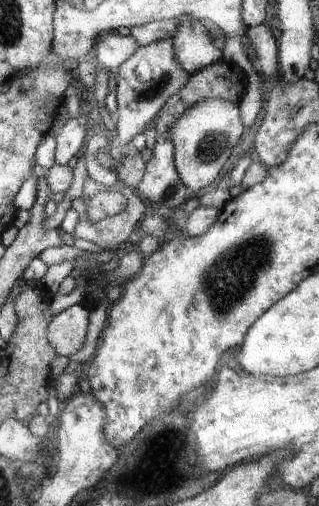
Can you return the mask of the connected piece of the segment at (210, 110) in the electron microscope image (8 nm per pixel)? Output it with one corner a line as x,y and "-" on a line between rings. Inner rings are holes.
221,98
199,100
175,120
167,138
173,144
175,167
189,194
200,192
217,179
244,133
239,106

